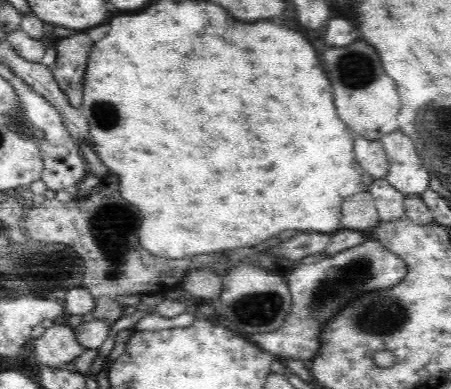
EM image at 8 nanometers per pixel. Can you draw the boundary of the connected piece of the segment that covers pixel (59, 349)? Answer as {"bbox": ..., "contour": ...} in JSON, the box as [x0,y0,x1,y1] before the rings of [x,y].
{"bbox":[27,323,87,368],"contour":[[[66,323],[46,329],[41,338],[33,340],[27,352],[34,357],[36,366],[58,368],[72,363],[87,350],[78,343],[75,330]]]}

